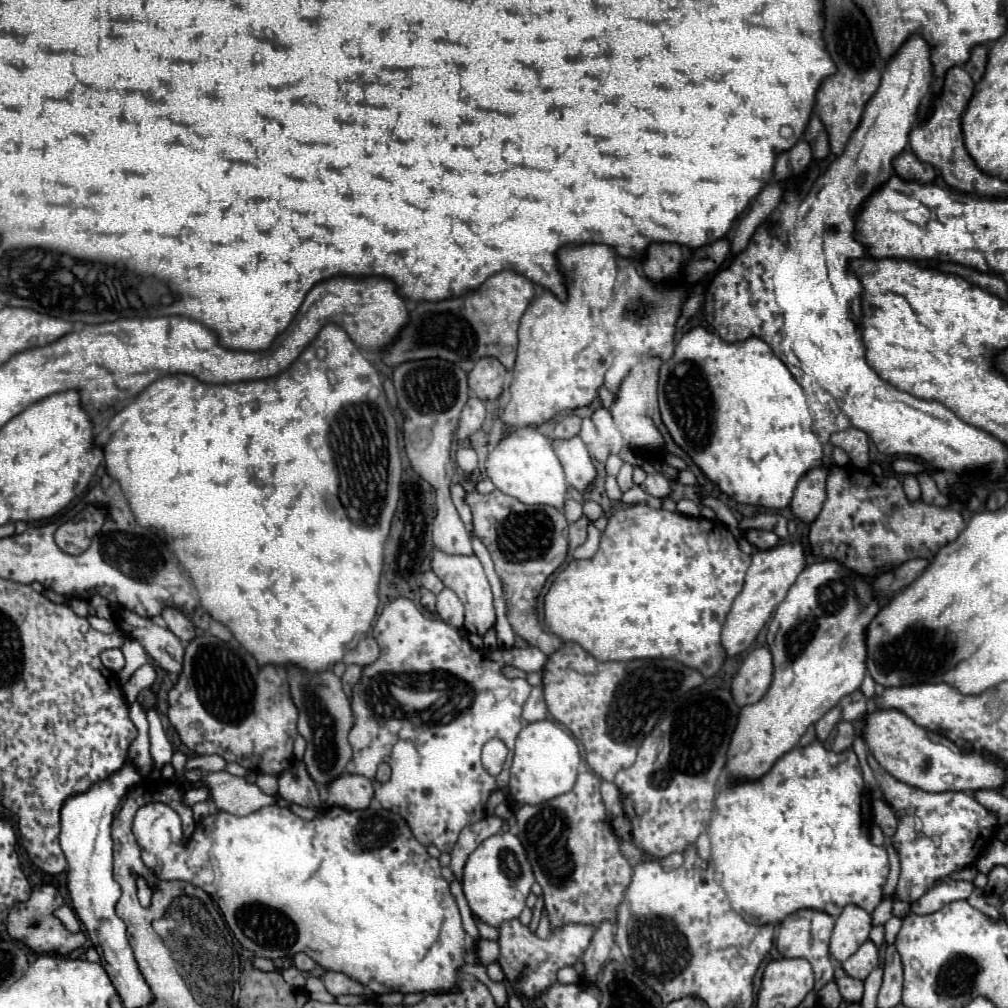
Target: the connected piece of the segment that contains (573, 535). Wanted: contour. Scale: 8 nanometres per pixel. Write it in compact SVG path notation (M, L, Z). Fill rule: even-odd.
M581 517L579 521L575 521L575 523L569 525L569 547L571 549L575 549L581 543L585 543L585 539L587 539L587 525L589 523L591 521L587 517Z

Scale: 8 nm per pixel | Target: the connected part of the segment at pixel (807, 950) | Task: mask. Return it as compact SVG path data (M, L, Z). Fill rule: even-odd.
M801 909L791 913L789 917L785 917L779 925L779 935L777 935L777 951L783 957L803 957L811 963L813 971L815 971L815 985L827 985L829 981L833 981L835 977L835 969L831 965L831 957L829 957L829 937L833 931L835 919L827 913L821 911L813 911L813 909Z

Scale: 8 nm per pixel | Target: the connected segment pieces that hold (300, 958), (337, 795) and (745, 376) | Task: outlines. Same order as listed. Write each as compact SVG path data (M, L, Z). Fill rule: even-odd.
M305 953L293 955L293 963L295 963L295 967L297 967L299 971L303 971L303 973L311 973L313 967L315 967L315 961L313 961L311 957L307 957Z
M343 775L339 779L335 779L331 785L329 785L329 799L327 799L327 805L329 807L335 807L339 805L341 809L367 809L369 803L373 799L373 785L367 777L363 775Z
M703 327L687 331L675 347L675 355L661 365L659 409L673 441L719 491L737 503L785 509L791 503L799 477L803 477L807 469L823 465L823 445L813 431L813 415L803 387L771 347L757 337L741 343L727 343L717 333Z

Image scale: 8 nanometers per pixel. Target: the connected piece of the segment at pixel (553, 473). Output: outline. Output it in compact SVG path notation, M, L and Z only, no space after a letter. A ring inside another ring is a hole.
M523 427L501 439L487 457L487 475L499 491L523 501L525 505L551 505L555 509L565 507L569 489L565 473L551 449L551 443L539 429Z

